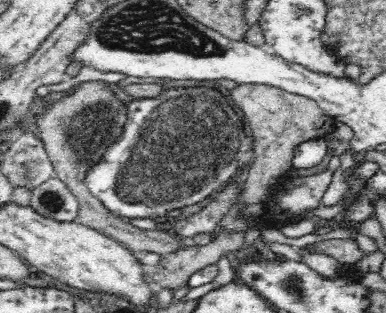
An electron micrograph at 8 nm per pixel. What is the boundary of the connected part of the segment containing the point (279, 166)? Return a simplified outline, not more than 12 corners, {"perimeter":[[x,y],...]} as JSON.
{"perimeter":[[239,84],[233,103],[254,141],[243,198],[258,204],[301,142],[333,119],[317,101]]}

